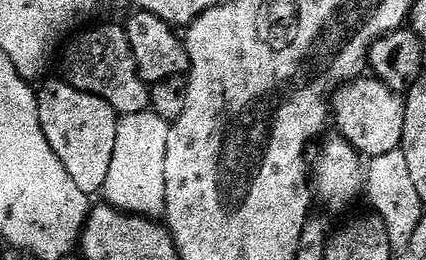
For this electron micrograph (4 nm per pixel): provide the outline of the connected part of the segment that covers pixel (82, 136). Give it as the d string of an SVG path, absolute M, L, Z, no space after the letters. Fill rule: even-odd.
M46 80L37 91L38 107L40 108L40 128L44 128L44 136L48 136L48 144L52 144L52 152L68 168L68 176L80 187L80 192L94 196L102 191L108 180L108 168L112 165L112 152L116 152L116 128L119 114L100 96L92 96L83 90L69 86L67 82Z

